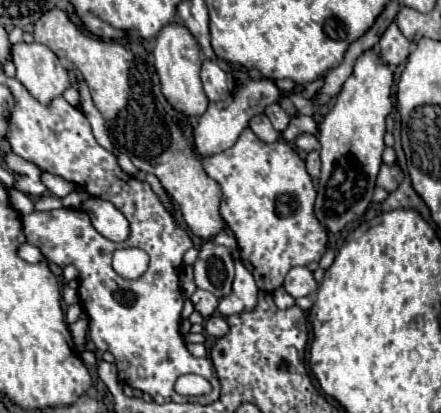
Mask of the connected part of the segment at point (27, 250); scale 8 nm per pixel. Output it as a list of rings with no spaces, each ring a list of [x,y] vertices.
[[[24,242],[24,244],[20,246],[20,250],[18,250],[18,256],[20,256],[22,260],[26,260],[26,262],[42,262],[42,260],[44,260],[42,252],[40,252],[36,246],[28,244],[28,242]]]

